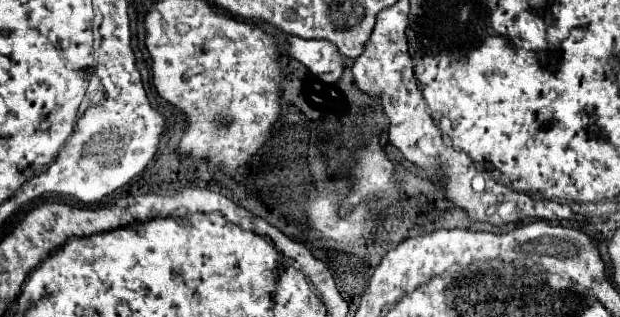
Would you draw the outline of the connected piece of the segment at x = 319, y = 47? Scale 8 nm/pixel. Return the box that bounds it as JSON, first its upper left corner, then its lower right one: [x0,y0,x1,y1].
[288,37,346,83]

